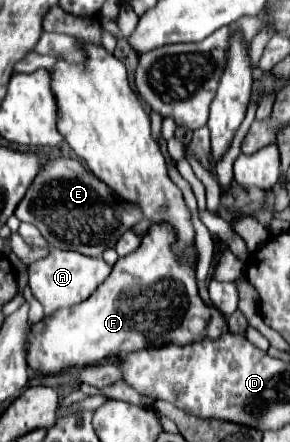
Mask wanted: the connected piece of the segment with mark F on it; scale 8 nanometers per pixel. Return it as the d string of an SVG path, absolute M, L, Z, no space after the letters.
M153 224L143 236L141 246L133 254L119 258L109 278L85 302L69 308L65 318L57 310L57 314L37 322L29 334L29 368L55 374L61 368L95 364L119 352L223 334L227 324L221 320L219 310L209 308L197 292L197 248L191 246L183 256L177 256L173 250L175 242L177 232L173 226Z

